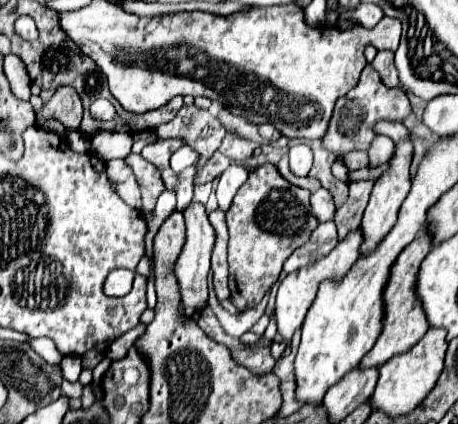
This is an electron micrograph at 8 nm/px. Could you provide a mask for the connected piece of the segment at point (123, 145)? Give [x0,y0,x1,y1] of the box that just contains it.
[92,132,132,162]

